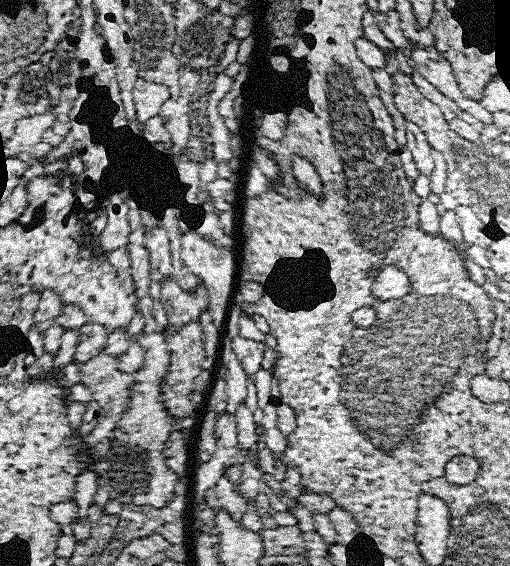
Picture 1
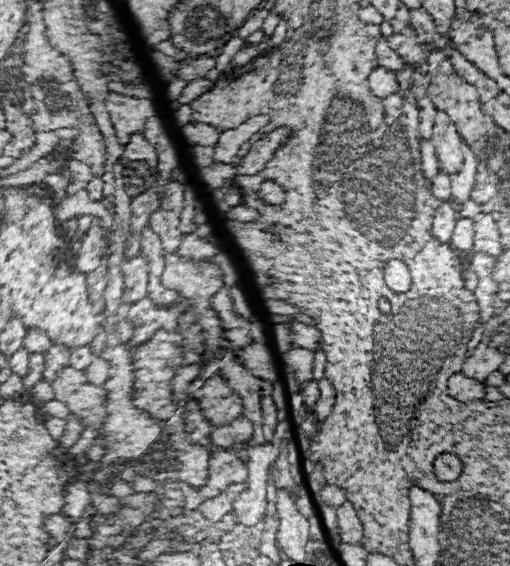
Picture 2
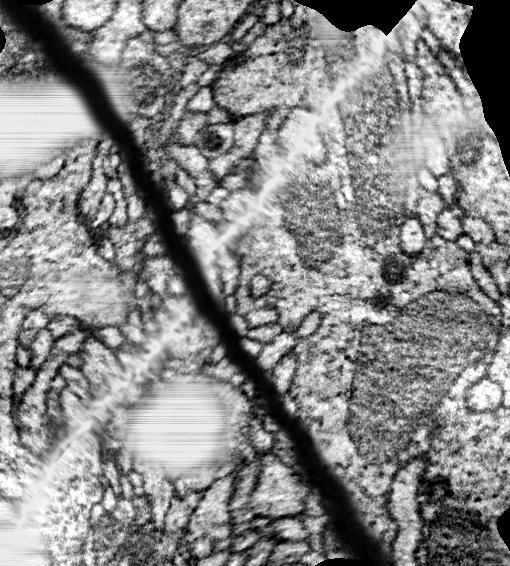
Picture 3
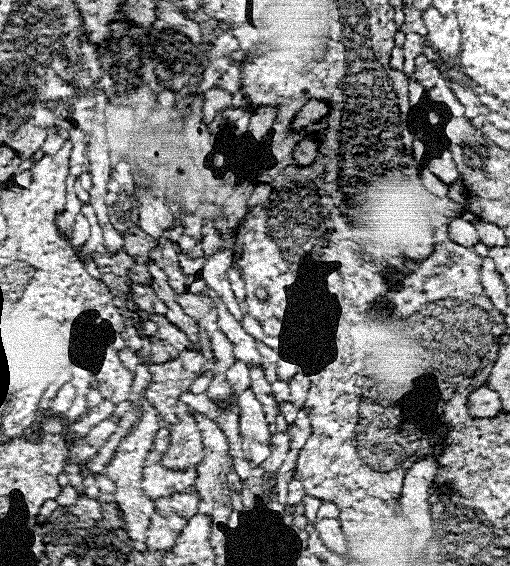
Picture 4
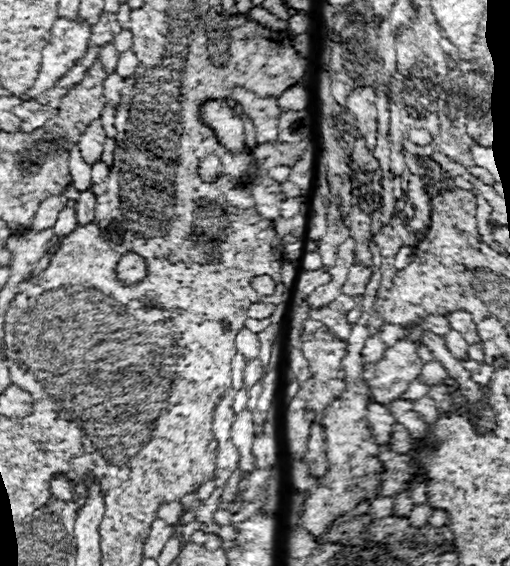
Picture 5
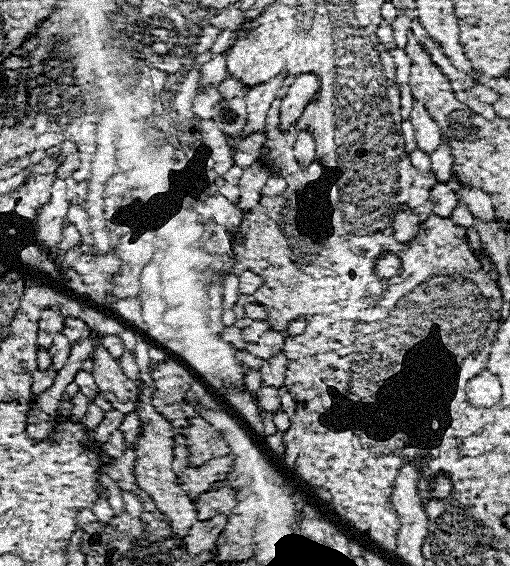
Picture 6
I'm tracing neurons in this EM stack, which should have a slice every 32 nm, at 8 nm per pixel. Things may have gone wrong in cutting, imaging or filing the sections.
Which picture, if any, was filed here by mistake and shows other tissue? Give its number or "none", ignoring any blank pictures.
none

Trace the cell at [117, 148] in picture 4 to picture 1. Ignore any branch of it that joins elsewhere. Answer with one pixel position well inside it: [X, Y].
[149, 97]

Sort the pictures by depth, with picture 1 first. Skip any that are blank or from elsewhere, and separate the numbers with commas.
1, 2, 5, 6, 3, 4

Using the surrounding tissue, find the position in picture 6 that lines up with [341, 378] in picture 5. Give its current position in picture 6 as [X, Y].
[155, 397]

